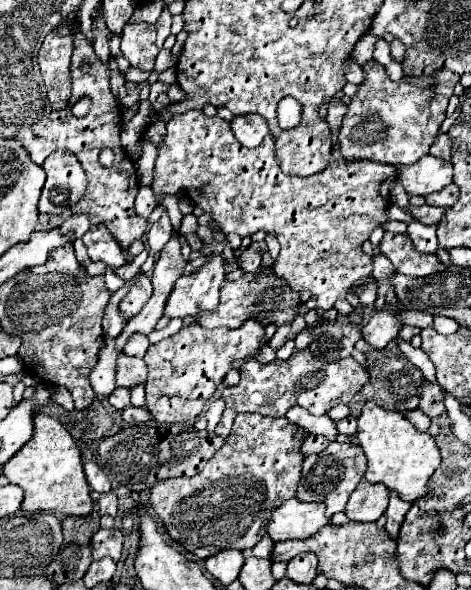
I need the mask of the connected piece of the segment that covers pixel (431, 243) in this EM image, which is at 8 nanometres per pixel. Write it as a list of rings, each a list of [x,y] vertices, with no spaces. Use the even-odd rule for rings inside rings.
[[[412,221],[408,225],[408,235],[412,237],[412,243],[422,253],[436,253],[438,239],[436,239],[436,225],[422,225],[418,221]]]

